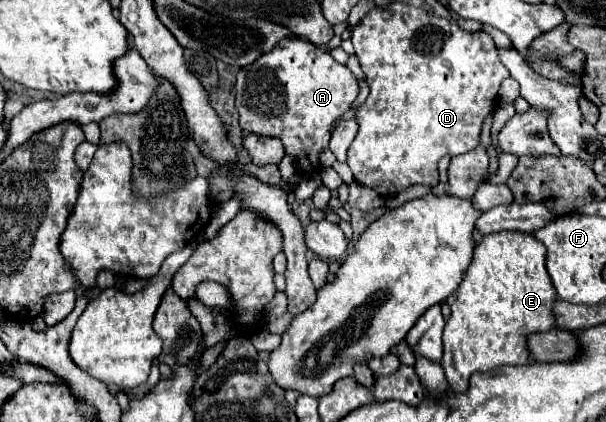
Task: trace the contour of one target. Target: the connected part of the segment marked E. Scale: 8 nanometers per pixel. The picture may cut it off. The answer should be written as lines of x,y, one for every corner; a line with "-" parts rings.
498,231
484,235
476,245
472,263
464,275
464,283
458,287
456,297
452,301
452,313
444,327
444,357
442,367
448,379
448,385
456,393
464,393
468,389
468,379
476,371
488,371
502,365
526,365
530,361
530,353
526,349
526,335
548,331
554,327
552,305
556,299
556,291
552,281
548,279
548,271
544,267
546,247
534,239
534,235
520,231

